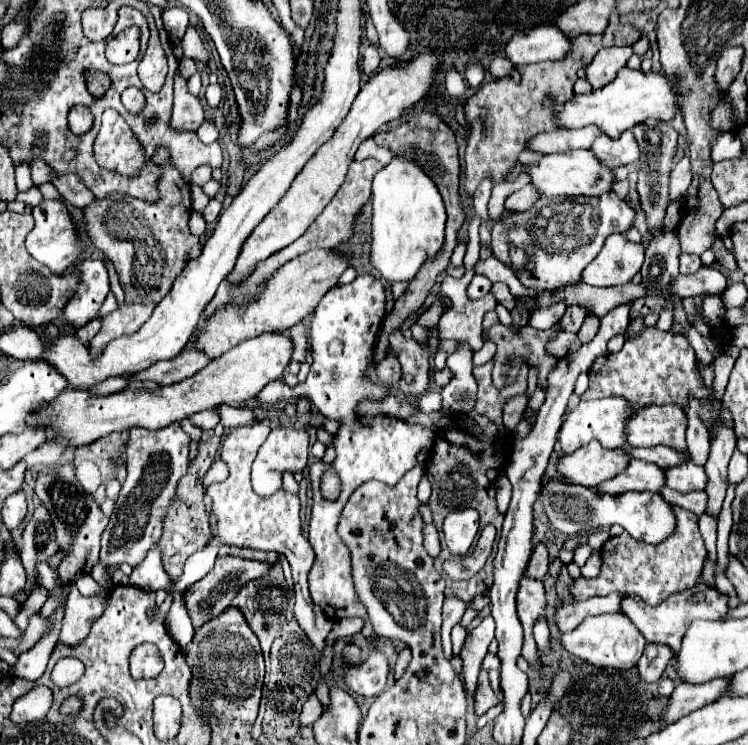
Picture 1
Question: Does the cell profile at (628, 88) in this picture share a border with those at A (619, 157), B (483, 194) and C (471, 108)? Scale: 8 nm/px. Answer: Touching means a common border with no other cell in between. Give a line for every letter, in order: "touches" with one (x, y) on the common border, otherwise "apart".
A: touches (618, 138)
B: apart
C: touches (559, 110)

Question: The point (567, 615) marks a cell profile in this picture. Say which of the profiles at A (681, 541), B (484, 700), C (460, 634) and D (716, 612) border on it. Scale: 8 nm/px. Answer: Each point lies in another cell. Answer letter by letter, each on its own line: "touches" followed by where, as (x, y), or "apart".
A: touches (598, 596)
B: apart
C: apart
D: touches (620, 602)

